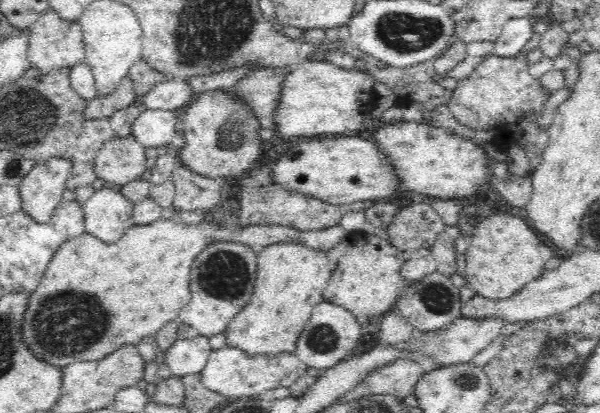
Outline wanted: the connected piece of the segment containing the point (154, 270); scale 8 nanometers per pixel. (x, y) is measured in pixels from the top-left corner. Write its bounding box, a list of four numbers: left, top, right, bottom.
[21,218,346,368]

